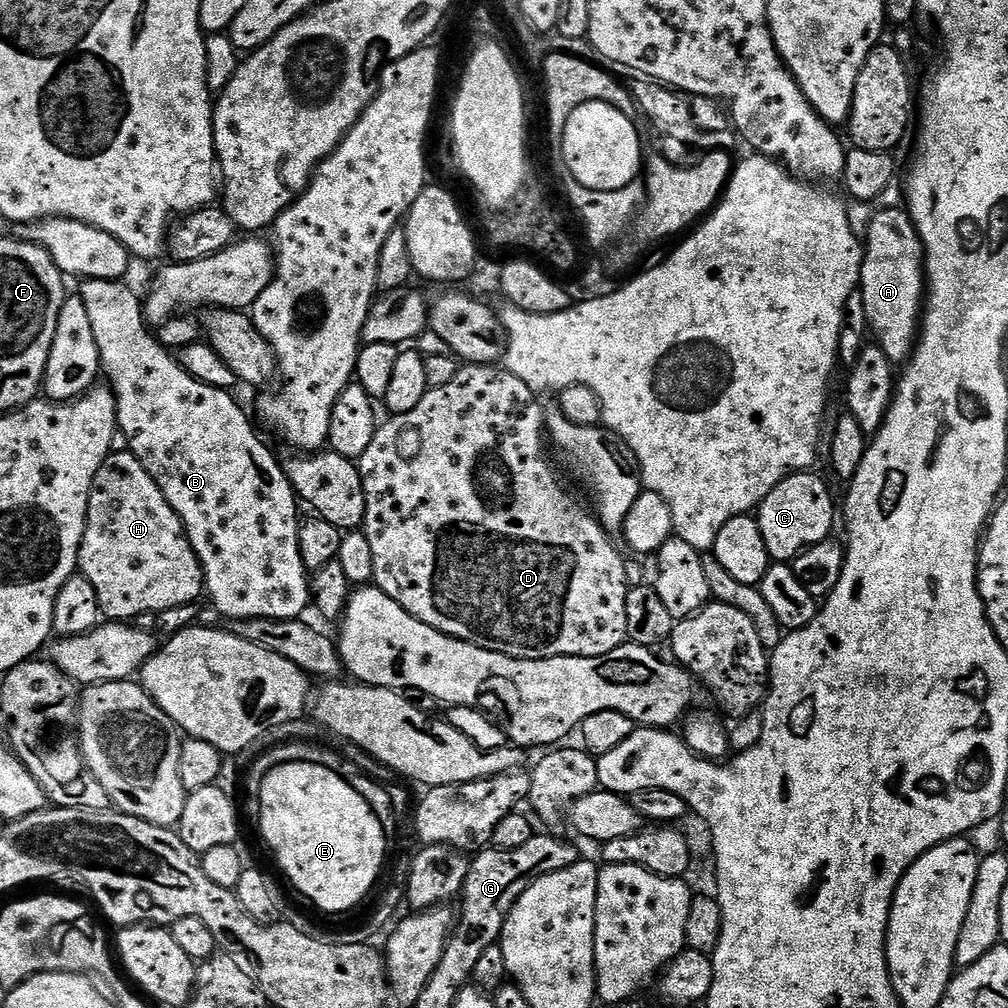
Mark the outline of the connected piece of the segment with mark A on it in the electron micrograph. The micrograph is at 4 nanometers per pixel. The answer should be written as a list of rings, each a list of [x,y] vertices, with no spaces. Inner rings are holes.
[[[884,208],[872,216],[868,224],[868,240],[863,241],[864,264],[860,268],[858,294],[864,303],[864,313],[868,319],[867,331],[876,335],[875,343],[893,362],[907,361],[918,338],[918,325],[922,320],[922,301],[926,296],[926,273],[924,254],[920,246],[920,235],[916,233],[914,222],[907,211],[900,208]]]

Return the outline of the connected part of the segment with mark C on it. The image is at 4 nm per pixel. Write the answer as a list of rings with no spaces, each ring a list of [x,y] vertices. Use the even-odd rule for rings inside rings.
[[[805,470],[803,472],[793,472],[791,476],[786,476],[778,486],[766,494],[766,498],[758,506],[755,513],[758,526],[762,530],[762,542],[766,542],[766,550],[769,557],[776,562],[791,562],[804,551],[805,548],[814,546],[822,540],[827,540],[833,535],[832,519],[837,519],[838,512],[832,509],[832,492],[824,485],[824,480],[820,476],[815,476],[815,471]]]

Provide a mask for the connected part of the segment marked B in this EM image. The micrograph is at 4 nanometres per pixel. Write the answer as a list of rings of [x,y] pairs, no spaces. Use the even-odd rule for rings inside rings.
[[[85,279],[78,288],[78,294],[82,302],[86,302],[86,311],[90,314],[90,327],[94,329],[94,342],[98,342],[100,351],[100,366],[103,375],[108,376],[107,383],[116,396],[116,422],[119,435],[124,436],[127,451],[132,452],[142,462],[142,466],[154,478],[160,493],[170,502],[170,506],[178,514],[178,518],[184,524],[184,532],[188,535],[190,546],[200,563],[200,569],[204,572],[204,586],[206,596],[212,599],[212,604],[225,616],[229,622],[238,620],[253,620],[254,618],[266,618],[267,620],[298,620],[310,608],[310,572],[302,562],[302,554],[298,550],[298,530],[302,519],[301,513],[296,513],[298,497],[288,475],[284,473],[281,461],[276,461],[276,456],[260,441],[256,433],[257,425],[246,413],[240,409],[238,401],[232,397],[233,393],[227,388],[215,388],[198,378],[194,378],[180,365],[179,359],[169,349],[160,343],[155,335],[152,336],[150,325],[144,315],[144,304],[127,288],[126,283],[120,280],[94,280]]]

